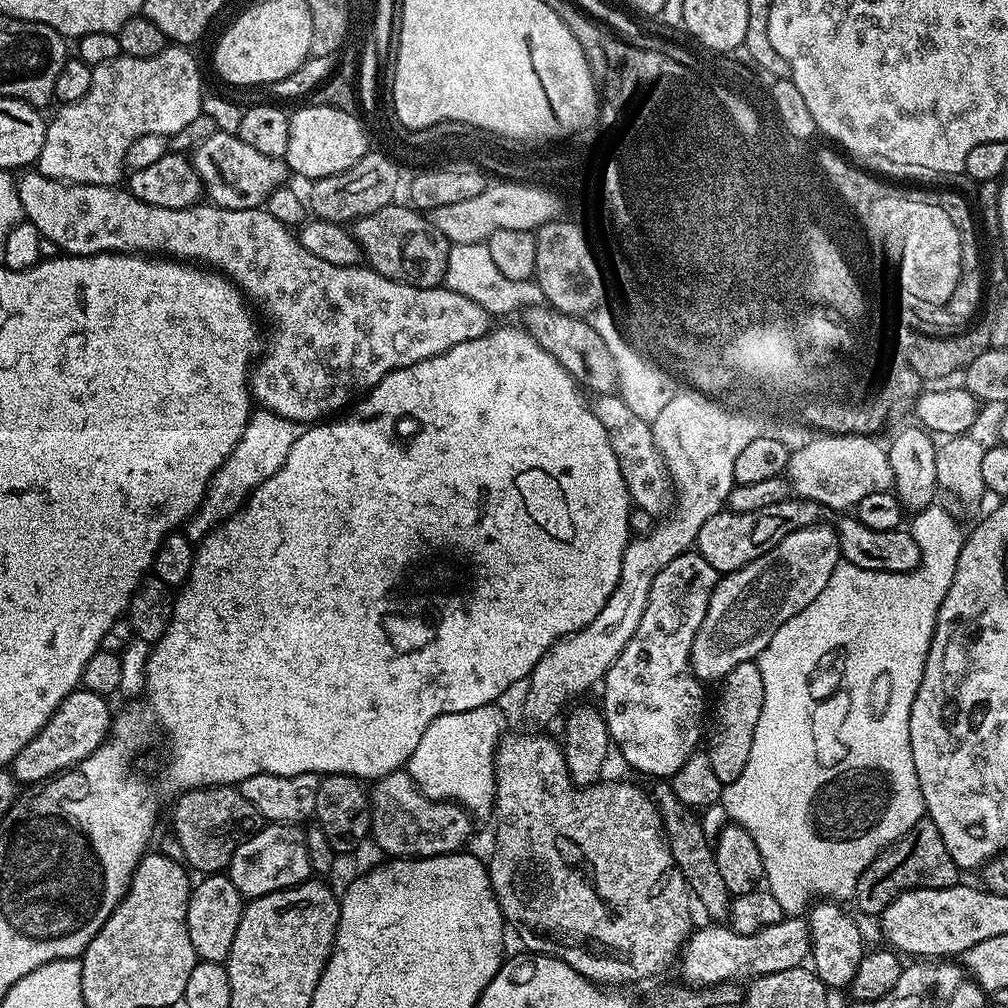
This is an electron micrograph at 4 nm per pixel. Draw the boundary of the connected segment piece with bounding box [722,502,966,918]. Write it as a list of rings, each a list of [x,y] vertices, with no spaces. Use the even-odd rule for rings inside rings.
[[[936,502],[928,508],[919,509],[913,516],[916,517],[912,520],[910,531],[914,542],[918,542],[920,551],[920,565],[913,572],[862,570],[847,562],[840,563],[834,574],[830,574],[830,582],[826,582],[822,594],[818,594],[818,598],[814,598],[814,602],[810,602],[810,606],[806,606],[802,614],[794,614],[790,622],[782,622],[782,626],[778,626],[774,633],[774,638],[770,638],[770,646],[766,646],[766,650],[762,650],[758,657],[765,687],[765,701],[762,702],[761,717],[754,729],[753,746],[750,747],[746,768],[736,781],[723,785],[722,808],[728,811],[727,819],[731,823],[739,824],[754,838],[764,863],[763,879],[766,882],[768,880],[767,891],[778,898],[778,906],[782,906],[785,914],[792,918],[799,917],[817,898],[844,902],[847,896],[848,899],[855,897],[856,883],[866,866],[870,866],[876,856],[885,848],[892,847],[892,843],[902,838],[906,830],[913,828],[926,816],[922,790],[918,786],[918,770],[914,770],[914,754],[910,754],[910,706],[914,706],[914,698],[922,682],[926,654],[930,650],[930,642],[936,629],[940,603],[942,598],[946,598],[952,575],[958,566],[958,556],[964,545],[966,532]]]

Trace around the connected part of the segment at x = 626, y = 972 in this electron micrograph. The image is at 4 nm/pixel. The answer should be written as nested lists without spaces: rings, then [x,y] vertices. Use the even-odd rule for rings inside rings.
[[[501,735],[496,745],[496,802],[494,805],[494,827],[497,834],[497,849],[488,865],[488,877],[496,895],[505,921],[520,928],[520,940],[529,952],[551,954],[566,966],[578,970],[588,980],[595,980],[601,986],[624,986],[631,980],[640,980],[643,976],[652,976],[660,972],[668,963],[679,957],[684,941],[690,935],[688,928],[688,908],[684,903],[690,900],[688,883],[682,878],[682,870],[668,853],[668,841],[664,839],[664,823],[660,821],[660,810],[655,799],[648,796],[636,784],[623,784],[620,780],[612,780],[609,784],[597,782],[587,786],[572,783],[572,775],[564,761],[564,749],[548,736],[508,736]]]

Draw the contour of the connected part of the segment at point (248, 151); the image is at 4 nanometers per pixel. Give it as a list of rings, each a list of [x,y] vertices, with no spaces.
[[[216,131],[197,145],[191,153],[192,169],[198,174],[202,192],[217,208],[246,210],[261,207],[275,188],[283,185],[290,176],[283,159],[266,154],[258,154],[251,146],[246,146],[239,135]]]

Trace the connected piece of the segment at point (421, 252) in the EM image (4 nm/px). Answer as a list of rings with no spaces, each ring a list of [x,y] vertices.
[[[393,202],[382,206],[382,210],[374,210],[374,214],[366,214],[355,220],[350,231],[358,242],[361,257],[366,261],[367,267],[403,284],[419,288],[439,288],[444,284],[450,245],[448,239],[437,228],[433,228],[427,219],[420,220],[420,216],[421,213],[407,203]]]

